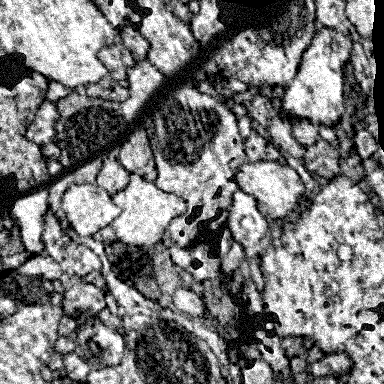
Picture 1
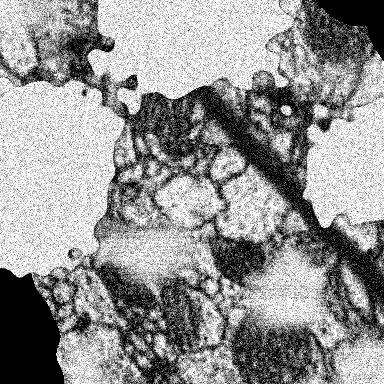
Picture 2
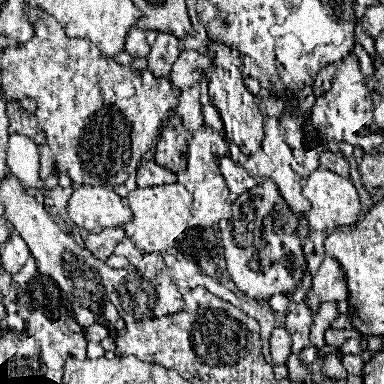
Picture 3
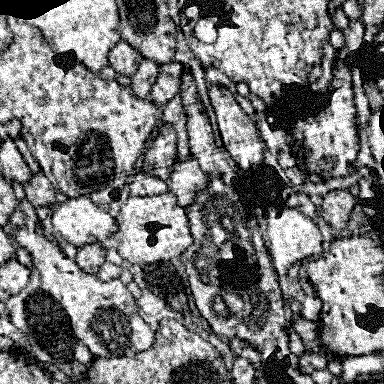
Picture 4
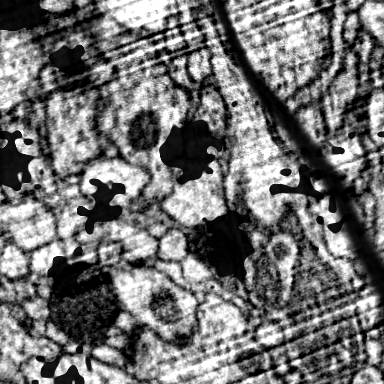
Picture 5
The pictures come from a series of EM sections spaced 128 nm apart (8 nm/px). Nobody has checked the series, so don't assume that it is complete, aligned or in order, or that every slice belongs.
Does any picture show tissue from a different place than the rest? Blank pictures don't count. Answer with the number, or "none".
none

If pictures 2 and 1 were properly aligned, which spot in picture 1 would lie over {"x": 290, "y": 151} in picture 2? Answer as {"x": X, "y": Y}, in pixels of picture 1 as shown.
{"x": 245, "y": 125}

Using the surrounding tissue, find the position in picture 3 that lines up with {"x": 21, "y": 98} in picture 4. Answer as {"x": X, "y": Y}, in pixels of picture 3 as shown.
{"x": 33, "y": 84}

